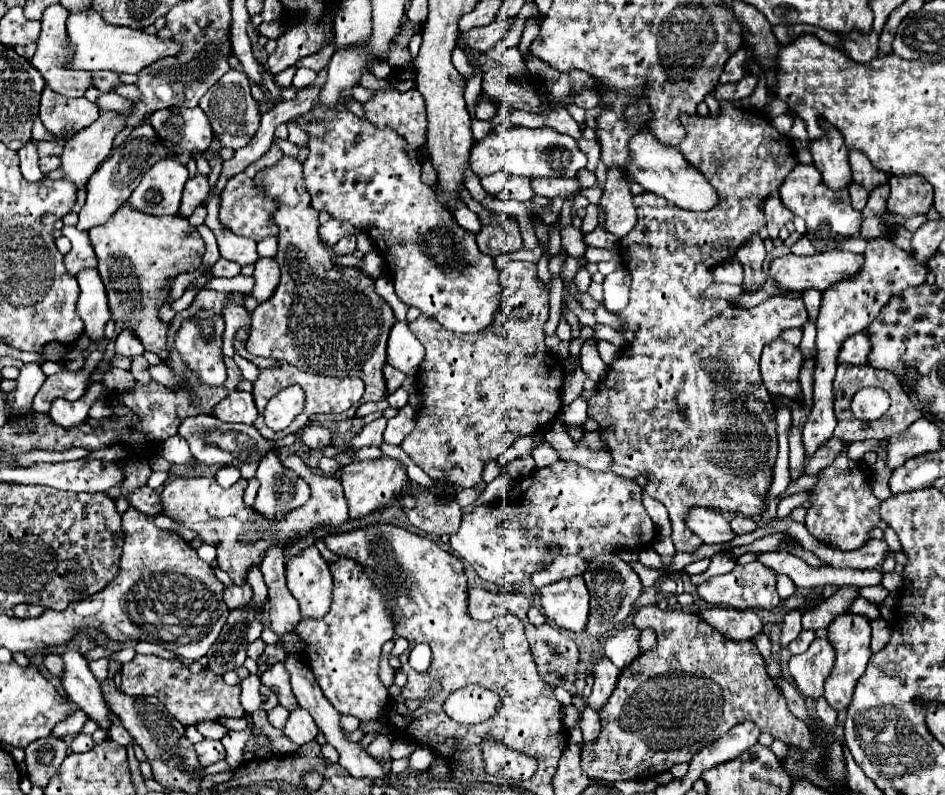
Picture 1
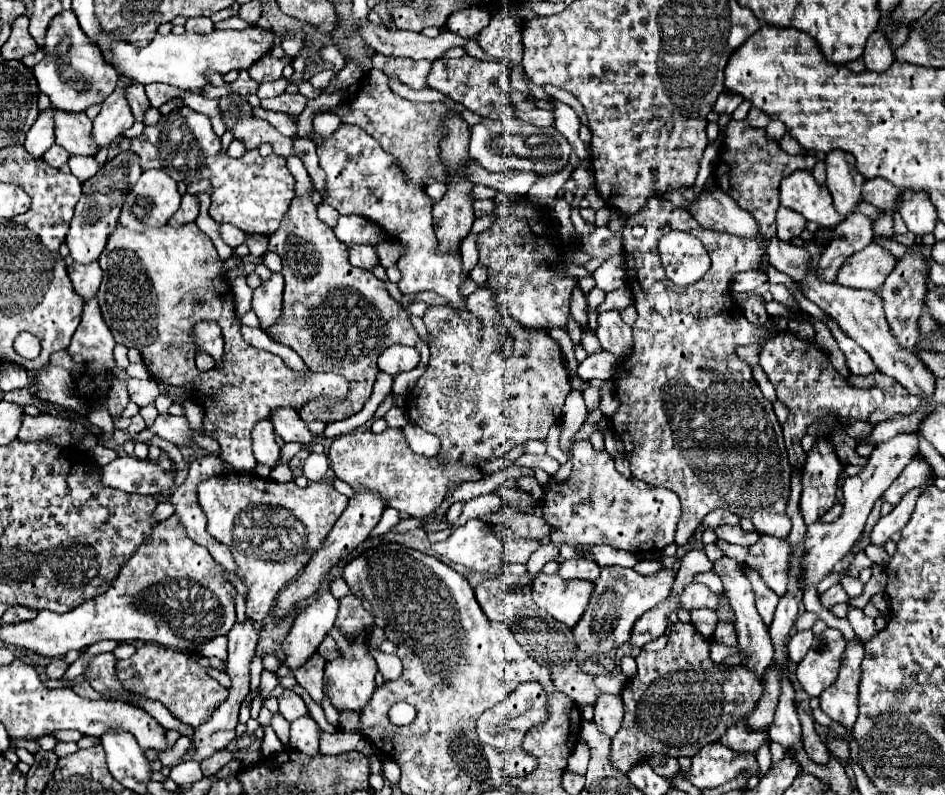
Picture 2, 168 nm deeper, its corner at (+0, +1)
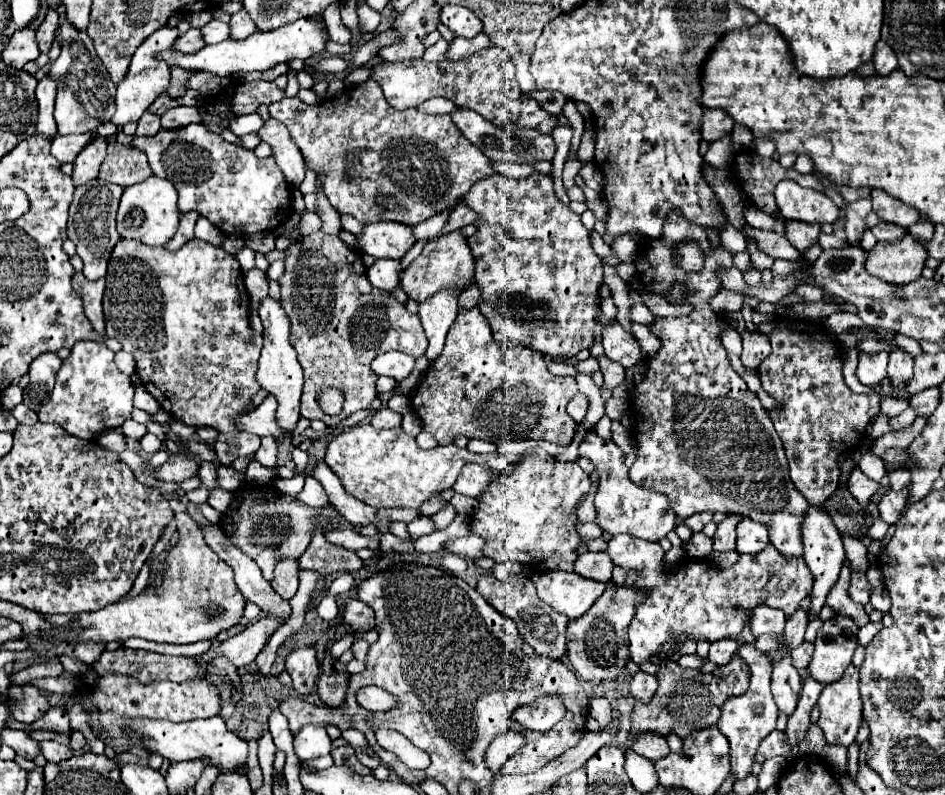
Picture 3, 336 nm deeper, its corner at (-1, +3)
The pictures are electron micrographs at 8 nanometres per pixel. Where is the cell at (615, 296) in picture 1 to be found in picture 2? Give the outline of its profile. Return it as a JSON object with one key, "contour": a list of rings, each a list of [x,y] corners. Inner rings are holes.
{"contour":[[[616,310],[602,312],[598,316],[596,338],[600,340],[602,348],[606,352],[614,354],[618,360],[628,358],[630,350],[634,346],[634,342],[632,342],[632,328],[622,322],[620,312],[616,312]]]}

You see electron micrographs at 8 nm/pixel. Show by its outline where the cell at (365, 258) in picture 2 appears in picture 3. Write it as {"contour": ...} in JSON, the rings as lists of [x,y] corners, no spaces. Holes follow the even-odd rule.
{"contour":[[[379,258],[367,268],[367,278],[377,288],[383,288],[385,292],[391,292],[399,284],[399,260],[385,260]]]}

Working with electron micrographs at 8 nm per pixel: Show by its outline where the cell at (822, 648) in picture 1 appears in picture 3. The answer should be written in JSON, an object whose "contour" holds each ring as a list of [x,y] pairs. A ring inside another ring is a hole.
{"contour":[[[833,616],[823,622],[815,638],[815,652],[807,666],[813,680],[827,686],[837,682],[845,668],[851,664],[853,650],[857,646],[857,626],[847,616]]]}

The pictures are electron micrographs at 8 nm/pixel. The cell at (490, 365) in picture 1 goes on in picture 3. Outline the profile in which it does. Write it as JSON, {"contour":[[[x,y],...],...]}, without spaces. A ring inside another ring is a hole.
{"contour":[[[475,306],[469,310],[459,310],[457,320],[453,322],[447,334],[443,352],[435,360],[431,360],[427,376],[423,384],[419,384],[419,390],[415,392],[411,402],[423,422],[423,428],[431,432],[439,444],[453,444],[457,436],[481,438],[487,442],[495,442],[497,446],[509,440],[527,440],[527,438],[569,444],[573,440],[577,424],[567,416],[565,406],[575,394],[577,394],[575,380],[549,374],[541,352],[535,352],[527,346],[501,346],[499,342],[495,342],[487,318]],[[513,390],[529,390],[529,392],[537,390],[539,396],[509,396],[507,392]]]}

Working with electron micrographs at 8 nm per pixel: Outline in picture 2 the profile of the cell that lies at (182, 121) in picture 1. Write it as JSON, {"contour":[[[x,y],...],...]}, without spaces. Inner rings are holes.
{"contour":[[[188,106],[162,116],[156,126],[146,126],[138,138],[122,138],[120,150],[138,154],[142,170],[166,170],[176,182],[192,184],[204,178],[210,180],[212,204],[208,214],[218,224],[228,222],[244,234],[274,234],[294,198],[294,176],[284,158],[276,154],[264,158],[258,150],[248,150],[240,158],[220,154],[222,144],[212,130],[210,118]]]}

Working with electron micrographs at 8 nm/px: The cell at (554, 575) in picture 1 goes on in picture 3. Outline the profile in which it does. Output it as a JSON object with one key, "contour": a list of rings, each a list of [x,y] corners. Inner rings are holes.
{"contour":[[[587,552],[575,560],[573,572],[579,574],[581,578],[589,578],[595,582],[597,580],[607,582],[613,572],[613,562],[607,556],[607,552]]]}

